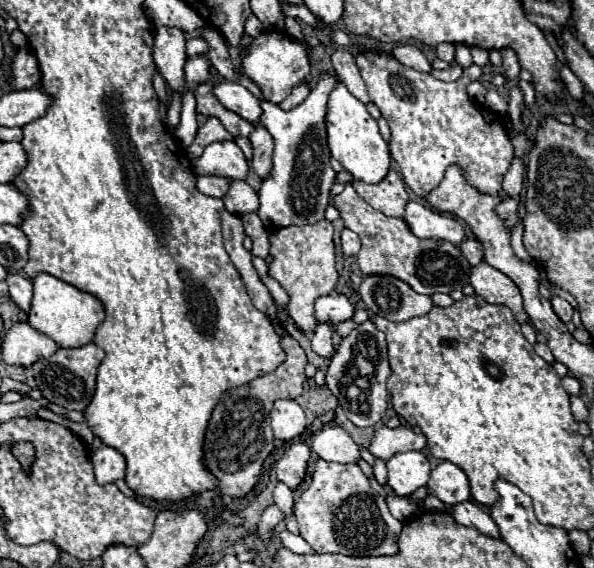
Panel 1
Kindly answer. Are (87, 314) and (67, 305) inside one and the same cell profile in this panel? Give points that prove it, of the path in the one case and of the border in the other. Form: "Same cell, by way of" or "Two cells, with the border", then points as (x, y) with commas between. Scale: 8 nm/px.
Same cell, by way of (77, 306)

